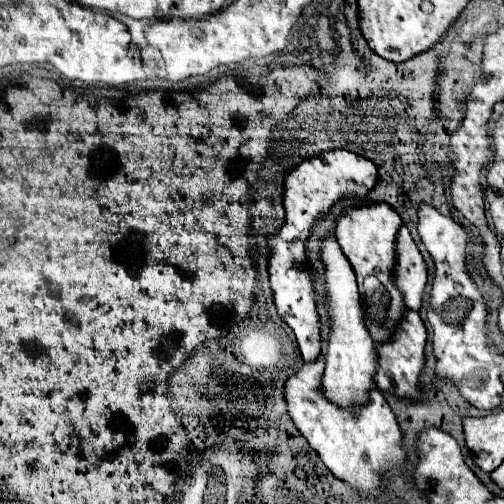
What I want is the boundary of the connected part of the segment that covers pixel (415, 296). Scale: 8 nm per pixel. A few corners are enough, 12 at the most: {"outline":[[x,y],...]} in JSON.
{"outline":[[407,226],[395,240],[395,284],[421,308],[427,266]]}

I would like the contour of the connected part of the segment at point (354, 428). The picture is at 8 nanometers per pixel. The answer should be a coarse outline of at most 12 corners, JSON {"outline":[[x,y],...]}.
{"outline":[[323,354],[283,386],[289,418],[339,478],[379,496],[401,430],[373,388],[361,408],[323,394]]}

